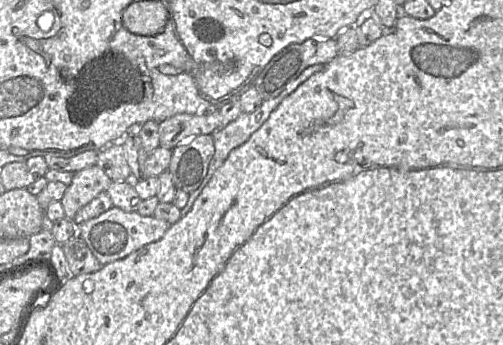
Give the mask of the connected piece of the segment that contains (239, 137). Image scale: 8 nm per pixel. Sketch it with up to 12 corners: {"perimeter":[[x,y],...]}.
{"perimeter":[[283,99],[263,100],[253,113],[242,112],[212,134],[214,155],[198,189],[189,194],[181,216],[229,153],[266,122]]}

